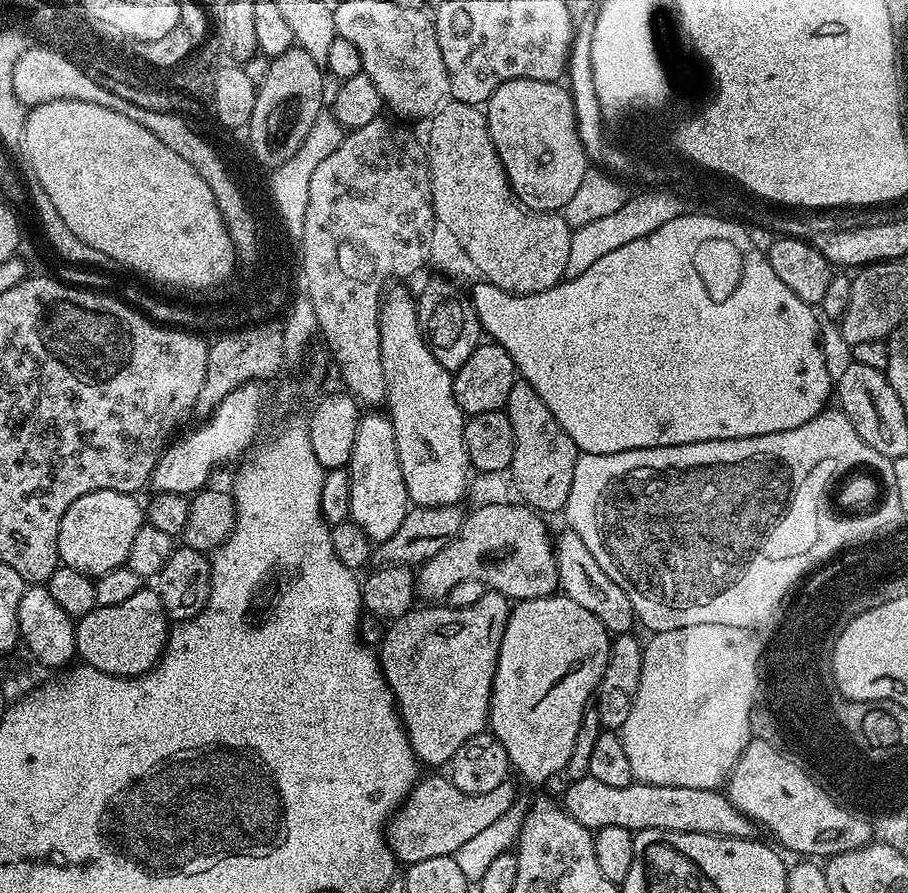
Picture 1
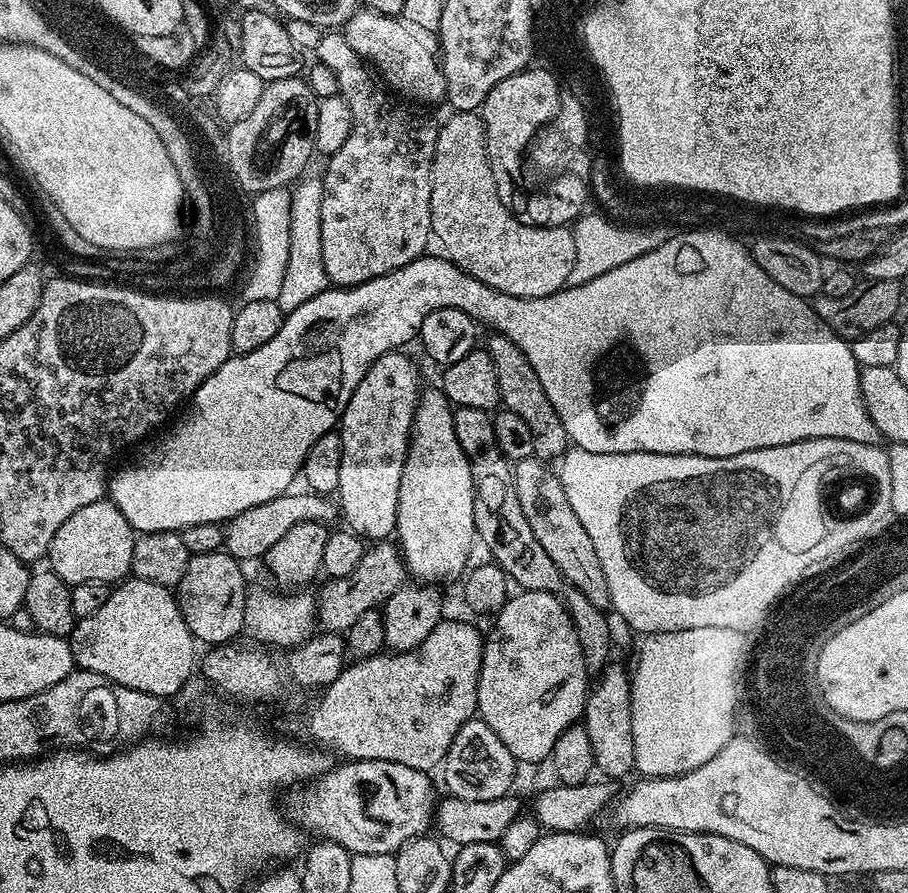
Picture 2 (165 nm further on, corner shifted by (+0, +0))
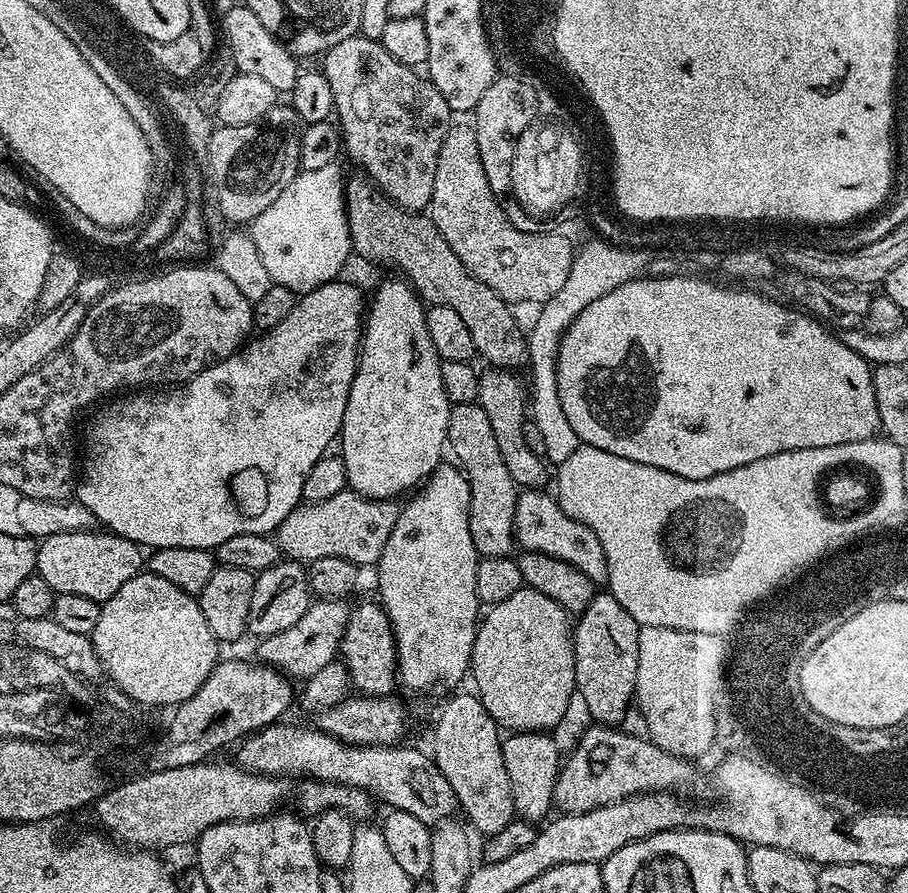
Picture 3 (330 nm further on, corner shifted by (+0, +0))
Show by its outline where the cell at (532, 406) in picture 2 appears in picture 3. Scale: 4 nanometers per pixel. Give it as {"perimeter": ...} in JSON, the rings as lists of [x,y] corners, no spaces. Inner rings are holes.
{"perimeter":[[[356,174],[356,177],[347,181],[344,189],[344,211],[348,213],[348,229],[352,239],[353,253],[372,264],[385,264],[388,268],[400,267],[403,279],[407,280],[416,295],[424,301],[425,305],[450,306],[466,322],[470,329],[470,335],[474,337],[476,356],[485,360],[485,365],[493,368],[507,368],[509,370],[520,370],[528,364],[528,337],[525,329],[520,329],[516,316],[508,301],[490,290],[486,282],[478,282],[466,266],[462,266],[462,258],[450,250],[450,242],[442,238],[438,226],[434,226],[431,215],[420,210],[409,210],[400,208],[394,201],[388,199],[371,180],[363,175]]]}

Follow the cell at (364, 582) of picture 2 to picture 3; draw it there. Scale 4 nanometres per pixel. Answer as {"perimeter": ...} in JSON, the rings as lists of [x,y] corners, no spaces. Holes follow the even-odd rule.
{"perimeter":[[[317,599],[309,604],[306,614],[302,614],[302,618],[294,622],[294,626],[263,637],[257,643],[260,645],[256,648],[255,659],[289,678],[298,678],[297,681],[300,682],[309,680],[314,674],[318,674],[318,670],[322,670],[322,666],[337,659],[350,611],[349,605],[346,605],[344,600]]]}

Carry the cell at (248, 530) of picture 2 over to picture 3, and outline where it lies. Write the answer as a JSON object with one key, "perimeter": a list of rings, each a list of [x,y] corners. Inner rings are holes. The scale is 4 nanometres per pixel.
{"perimeter":[[[345,490],[334,494],[334,498],[326,498],[326,502],[314,502],[313,504],[301,502],[296,509],[276,527],[274,539],[280,547],[281,553],[287,559],[297,562],[311,562],[318,558],[346,558],[357,566],[375,565],[380,559],[382,550],[390,538],[390,530],[394,530],[394,522],[398,522],[401,505],[395,499],[371,500],[358,493]]]}

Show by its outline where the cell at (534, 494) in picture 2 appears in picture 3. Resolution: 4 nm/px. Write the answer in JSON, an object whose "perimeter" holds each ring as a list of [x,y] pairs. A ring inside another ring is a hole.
{"perimeter":[[[489,367],[481,371],[478,403],[482,410],[486,410],[486,418],[490,418],[494,439],[498,441],[498,446],[502,450],[502,462],[506,462],[506,470],[510,470],[516,485],[527,486],[529,489],[543,489],[547,480],[549,483],[550,468],[544,456],[534,454],[534,450],[526,446],[524,425],[530,420],[530,392],[525,381],[523,384],[516,376],[519,375],[507,368]]]}

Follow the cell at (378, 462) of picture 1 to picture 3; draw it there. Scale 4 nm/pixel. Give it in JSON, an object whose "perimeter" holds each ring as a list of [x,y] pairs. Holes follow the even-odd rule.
{"perimeter":[[[403,278],[384,280],[370,296],[366,308],[364,334],[360,342],[360,360],[354,382],[346,398],[346,414],[338,437],[339,455],[346,466],[348,488],[371,500],[400,498],[407,488],[415,489],[442,463],[440,455],[448,443],[449,402],[442,390],[442,361],[426,330],[426,305]]]}

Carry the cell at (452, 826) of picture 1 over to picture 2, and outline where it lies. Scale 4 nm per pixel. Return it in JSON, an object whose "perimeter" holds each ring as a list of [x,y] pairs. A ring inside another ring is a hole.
{"perimeter":[[[385,760],[340,762],[337,768],[336,765],[329,767],[323,776],[305,783],[303,787],[293,787],[287,793],[289,796],[286,816],[305,833],[313,832],[316,838],[332,840],[353,856],[393,855],[403,844],[425,835],[433,827],[438,795],[436,796],[435,790],[432,789],[432,778],[429,773],[422,770],[410,770],[410,766],[402,766],[402,762]]]}

